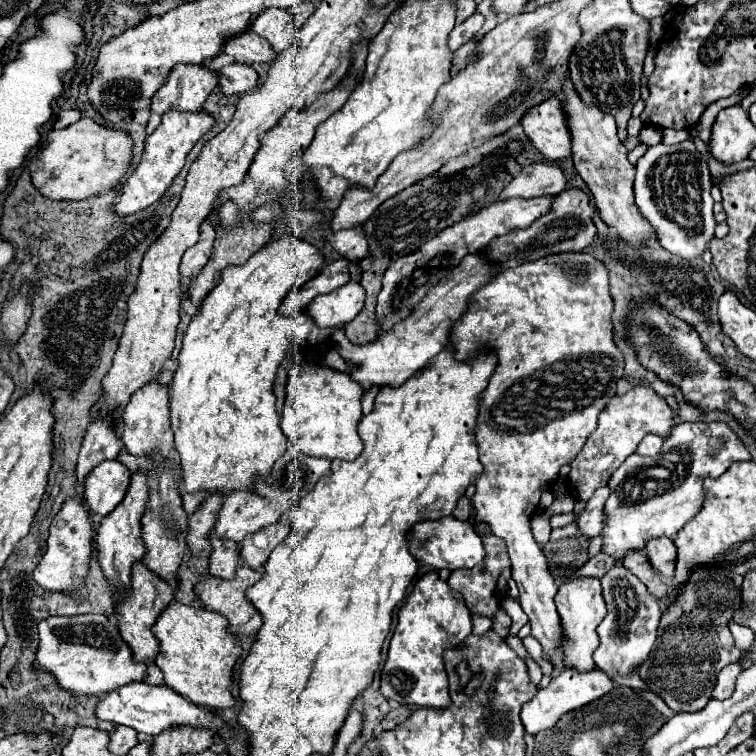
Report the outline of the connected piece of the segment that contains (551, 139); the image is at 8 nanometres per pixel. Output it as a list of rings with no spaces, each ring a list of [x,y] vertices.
[[[556,96],[530,108],[522,118],[522,128],[534,146],[552,162],[572,156],[572,132],[562,100]]]

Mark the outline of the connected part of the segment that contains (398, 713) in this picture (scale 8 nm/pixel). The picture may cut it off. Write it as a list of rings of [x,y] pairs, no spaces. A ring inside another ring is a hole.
[[[398,706],[398,708],[394,708],[394,710],[390,710],[390,712],[386,714],[386,718],[382,720],[382,728],[384,728],[384,730],[392,730],[392,728],[396,728],[398,724],[402,724],[410,714],[412,714],[412,712],[410,712],[408,708]]]

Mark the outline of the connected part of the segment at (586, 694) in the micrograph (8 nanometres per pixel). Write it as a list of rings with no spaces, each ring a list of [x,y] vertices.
[[[594,668],[594,672],[572,672],[572,670],[564,670],[560,672],[560,676],[552,678],[550,686],[546,688],[540,688],[536,692],[536,696],[532,700],[528,700],[520,712],[520,718],[522,718],[522,724],[526,728],[528,734],[536,734],[540,730],[546,730],[546,728],[552,728],[556,724],[556,720],[568,712],[568,710],[576,710],[604,694],[608,694],[612,690],[612,680],[600,672],[598,668]]]

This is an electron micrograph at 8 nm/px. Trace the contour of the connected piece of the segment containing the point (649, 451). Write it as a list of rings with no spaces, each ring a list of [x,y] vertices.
[[[646,436],[640,444],[638,444],[638,454],[640,456],[656,456],[658,452],[660,452],[660,448],[662,448],[662,444],[664,444],[664,440],[660,440],[660,436]]]

